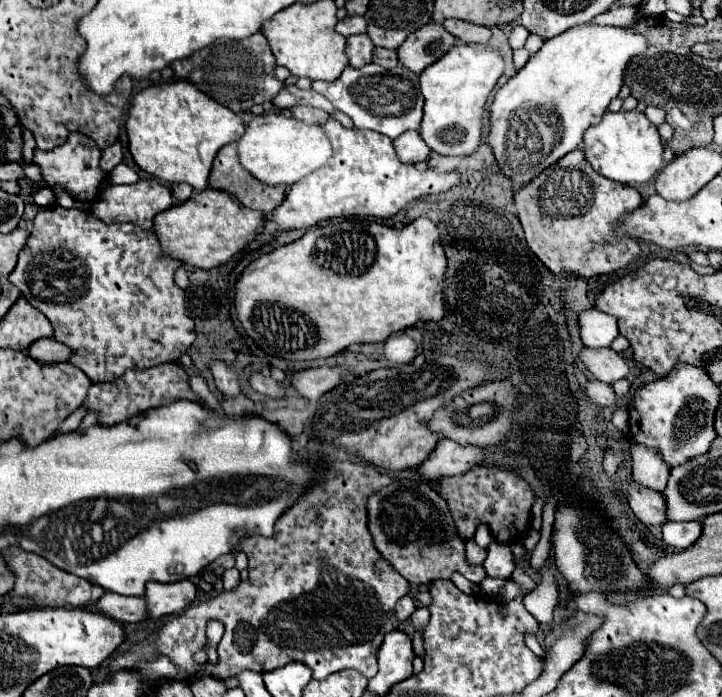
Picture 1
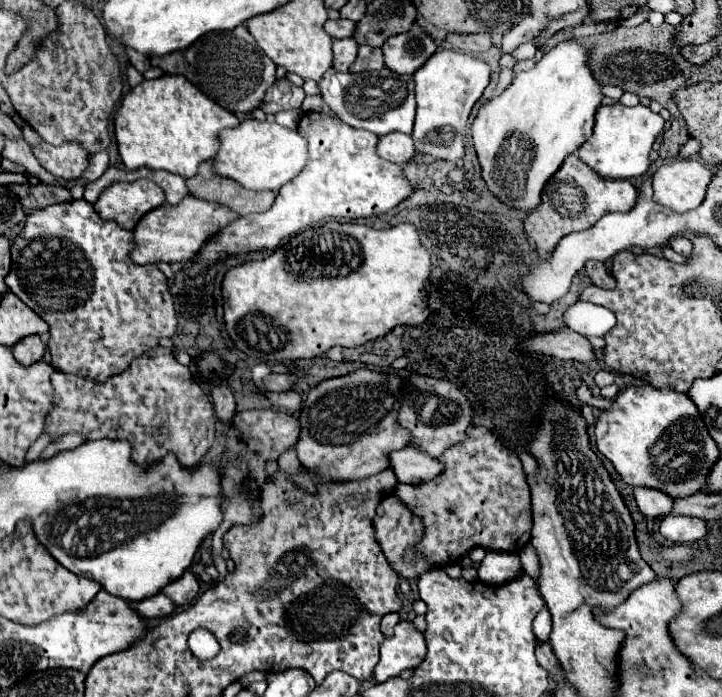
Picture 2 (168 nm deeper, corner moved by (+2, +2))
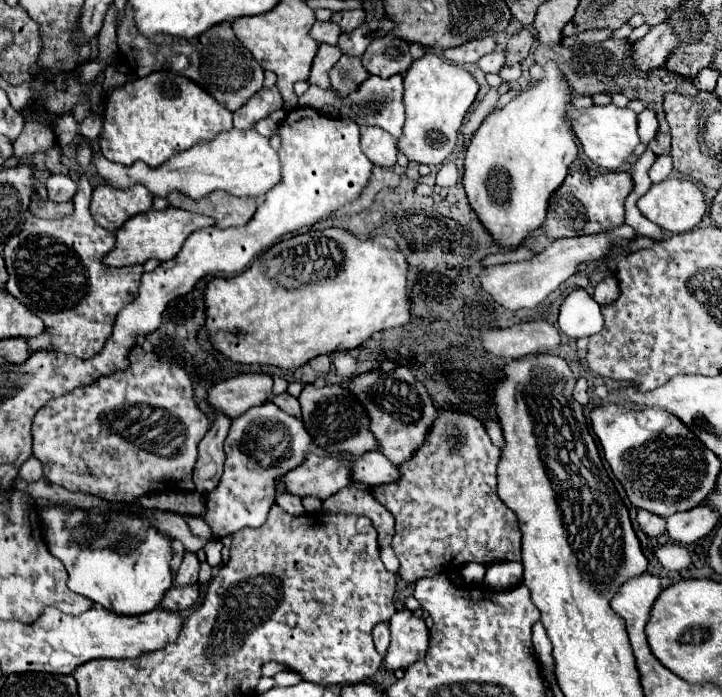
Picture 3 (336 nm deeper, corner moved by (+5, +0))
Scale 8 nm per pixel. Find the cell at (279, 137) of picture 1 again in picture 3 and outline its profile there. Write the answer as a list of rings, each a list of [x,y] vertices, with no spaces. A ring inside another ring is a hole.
[[[254,128],[250,130],[230,130],[216,134],[210,142],[200,142],[186,150],[184,154],[176,154],[172,162],[166,162],[160,168],[150,168],[144,162],[136,162],[132,166],[120,166],[116,162],[108,162],[102,154],[94,158],[98,174],[104,176],[114,188],[130,188],[136,182],[148,186],[148,190],[156,196],[166,196],[172,190],[182,190],[190,198],[202,198],[214,190],[226,190],[234,196],[264,196],[270,188],[274,188],[282,180],[282,164],[278,152],[270,146],[270,138],[258,134]]]

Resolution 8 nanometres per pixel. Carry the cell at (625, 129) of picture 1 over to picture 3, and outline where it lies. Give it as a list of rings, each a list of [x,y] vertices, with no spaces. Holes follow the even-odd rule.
[[[614,104],[608,106],[590,106],[584,110],[572,110],[572,128],[576,138],[582,142],[584,154],[598,166],[606,170],[618,170],[626,164],[626,160],[634,154],[638,138],[638,114],[630,108],[618,108]]]

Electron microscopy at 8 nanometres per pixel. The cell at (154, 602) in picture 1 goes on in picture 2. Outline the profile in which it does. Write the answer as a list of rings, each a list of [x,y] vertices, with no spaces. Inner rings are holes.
[[[185,572],[179,580],[167,584],[163,588],[163,592],[177,604],[177,606],[183,606],[183,604],[189,604],[197,592],[199,592],[199,582],[197,582],[197,576],[193,572]]]

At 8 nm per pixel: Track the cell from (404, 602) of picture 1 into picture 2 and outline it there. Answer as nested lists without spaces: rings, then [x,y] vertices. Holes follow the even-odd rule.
[[[391,612],[391,614],[383,616],[383,620],[381,620],[381,632],[383,632],[383,636],[385,636],[385,638],[393,636],[393,628],[395,628],[395,624],[397,624],[399,620],[401,620],[401,616],[399,616],[399,614],[395,614],[395,612]]]

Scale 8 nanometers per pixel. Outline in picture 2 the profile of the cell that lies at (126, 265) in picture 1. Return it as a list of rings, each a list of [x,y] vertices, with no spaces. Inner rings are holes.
[[[85,198],[67,202],[67,204],[53,204],[53,206],[47,206],[43,210],[33,210],[27,216],[23,232],[11,244],[11,272],[7,274],[5,284],[9,286],[9,290],[19,300],[23,300],[37,316],[41,316],[49,324],[49,334],[51,334],[51,338],[49,338],[49,350],[51,350],[51,356],[53,356],[51,364],[57,370],[67,372],[67,374],[75,374],[75,376],[81,376],[81,378],[107,380],[109,376],[115,376],[115,374],[123,372],[131,364],[133,358],[141,356],[149,348],[155,348],[159,338],[171,338],[175,334],[175,330],[177,330],[177,318],[175,318],[175,308],[173,308],[173,300],[171,300],[171,294],[169,294],[167,278],[157,270],[155,264],[147,264],[147,266],[133,264],[131,258],[129,258],[129,252],[133,250],[133,246],[135,246],[133,244],[133,234],[129,230],[119,228],[111,220],[99,218],[99,214],[93,210],[93,206]]]

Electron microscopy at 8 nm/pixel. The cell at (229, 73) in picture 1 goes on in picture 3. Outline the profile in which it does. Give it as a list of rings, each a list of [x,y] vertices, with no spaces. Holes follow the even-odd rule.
[[[126,8],[126,14],[118,24],[118,46],[122,52],[120,56],[124,60],[128,60],[128,50],[134,50],[134,64],[138,76],[148,76],[158,70],[182,74],[196,82],[202,90],[206,90],[218,104],[222,104],[230,112],[242,108],[264,84],[264,68],[254,60],[252,52],[238,42],[228,20],[220,22],[212,30],[192,40],[170,36],[156,36],[154,40],[150,40],[136,30],[132,12]]]

